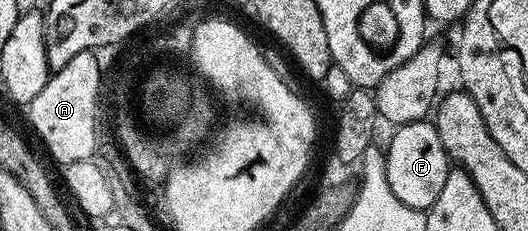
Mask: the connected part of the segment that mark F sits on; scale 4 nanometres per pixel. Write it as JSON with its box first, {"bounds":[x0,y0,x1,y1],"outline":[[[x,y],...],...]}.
{"bounds":[385,119,449,211],"outline":[[[427,119],[398,126],[392,133],[395,134],[391,142],[385,145],[389,187],[393,195],[401,199],[401,203],[426,211],[435,202],[437,195],[441,195],[441,187],[445,187],[449,172],[449,158],[441,143],[441,135],[437,135],[434,124]]]}

